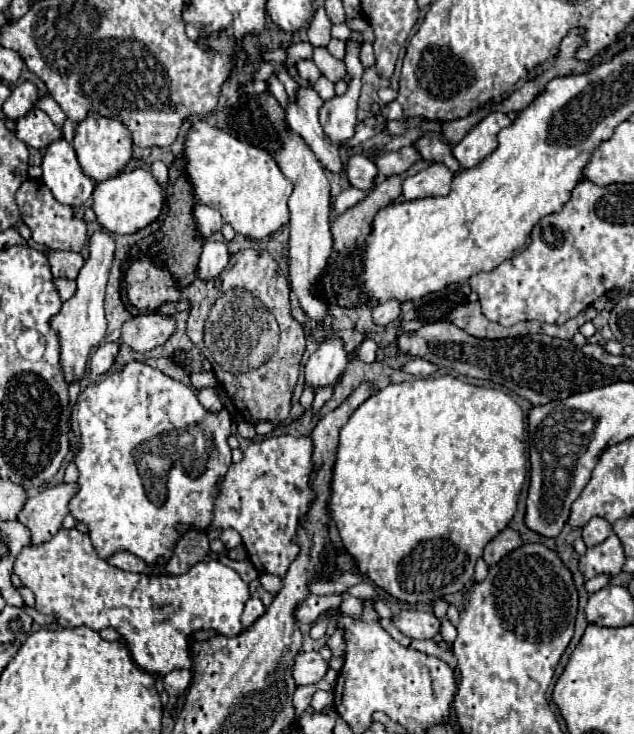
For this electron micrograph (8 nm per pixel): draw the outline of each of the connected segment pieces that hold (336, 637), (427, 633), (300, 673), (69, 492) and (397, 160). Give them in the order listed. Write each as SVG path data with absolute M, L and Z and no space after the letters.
M338 630L338 632L334 632L330 638L328 638L328 642L326 642L326 646L332 650L332 656L336 656L336 658L340 658L342 654L344 654L344 648L346 648L346 644L344 644L344 640L342 640L342 630Z
M404 610L394 616L392 620L400 632L404 632L410 638L434 638L440 632L440 620L430 612L420 610Z
M298 652L294 656L294 668L292 676L296 680L296 686L306 686L306 684L316 684L324 678L328 666L322 660L320 652Z
M62 482L28 498L18 514L18 522L30 530L30 546L48 542L58 532L58 528L62 528L62 520L68 514L68 500L74 496L74 488L78 488L78 484Z
M414 146L374 156L374 164L378 166L380 174L384 174L384 176L406 172L416 160L420 160L420 154L414 150Z

